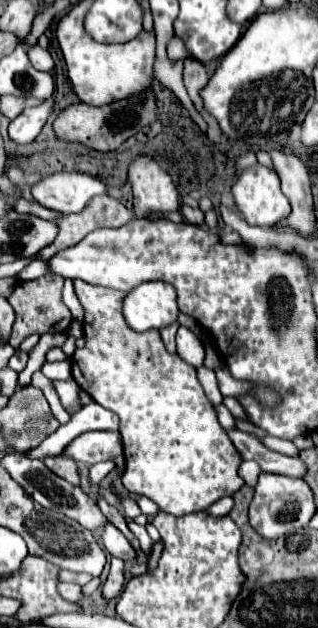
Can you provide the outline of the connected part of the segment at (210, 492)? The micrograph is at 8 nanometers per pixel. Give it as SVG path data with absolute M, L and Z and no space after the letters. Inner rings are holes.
M74 281L74 289L86 311L86 345L76 349L72 355L72 377L96 403L120 417L120 435L124 441L126 459L126 471L122 475L124 487L130 493L152 499L160 511L176 517L204 511L220 497L234 495L244 485L242 477L238 475L238 465L242 459L236 453L228 433L220 427L216 411L198 381L196 369L180 355L166 351L158 329L136 333L128 327L122 315L124 293L88 285L84 281Z

